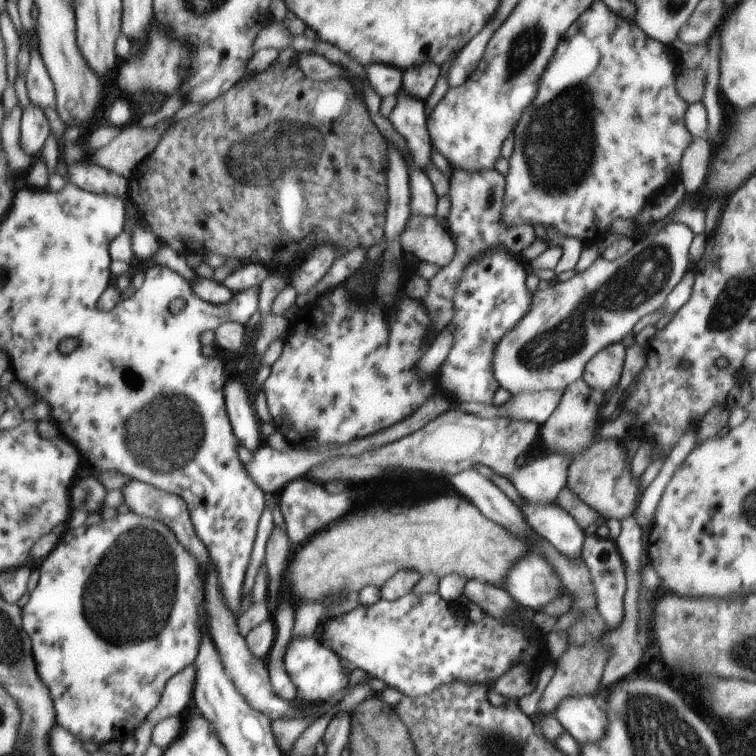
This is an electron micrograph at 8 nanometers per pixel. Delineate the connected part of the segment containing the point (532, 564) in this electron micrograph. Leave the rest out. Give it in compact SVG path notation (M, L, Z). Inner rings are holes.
M539 553L523 557L498 587L506 589L513 599L536 612L540 606L563 594L559 575Z

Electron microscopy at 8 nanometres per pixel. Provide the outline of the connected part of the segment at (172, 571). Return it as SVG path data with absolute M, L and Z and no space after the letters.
M135 511L122 512L114 520L101 521L90 528L72 528L60 542L60 546L44 561L44 568L38 586L31 594L29 603L23 608L25 629L32 637L36 662L43 681L51 688L55 698L57 722L60 726L73 732L84 742L110 742L126 740L136 728L156 710L160 704L166 684L184 668L196 662L202 638L204 638L205 618L203 608L206 606L207 586L203 577L203 566L196 555L180 542L172 527L160 519L145 517Z

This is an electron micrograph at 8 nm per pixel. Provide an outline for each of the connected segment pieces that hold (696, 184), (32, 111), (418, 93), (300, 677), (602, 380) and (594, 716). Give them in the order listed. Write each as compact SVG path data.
M692 138L690 146L684 150L682 156L682 180L686 186L686 192L692 194L700 188L706 176L706 166L710 160L710 146L706 138Z
M30 104L25 108L22 121L22 148L30 156L43 152L47 140L51 137L51 122L42 107Z
M432 61L413 66L403 71L402 91L409 95L427 100L441 75L441 66Z
M302 638L296 640L288 650L288 672L292 680L296 680L297 699L302 702L316 703L316 694L336 694L341 692L348 684L349 676L344 674L342 662L336 656L336 652L326 646L322 646L316 638Z
M620 342L596 353L587 362L582 378L588 386L600 389L604 394L620 380L622 366L624 366L624 345Z
M593 695L564 697L553 714L565 732L580 745L604 738L608 726L607 716L605 710L596 704Z

